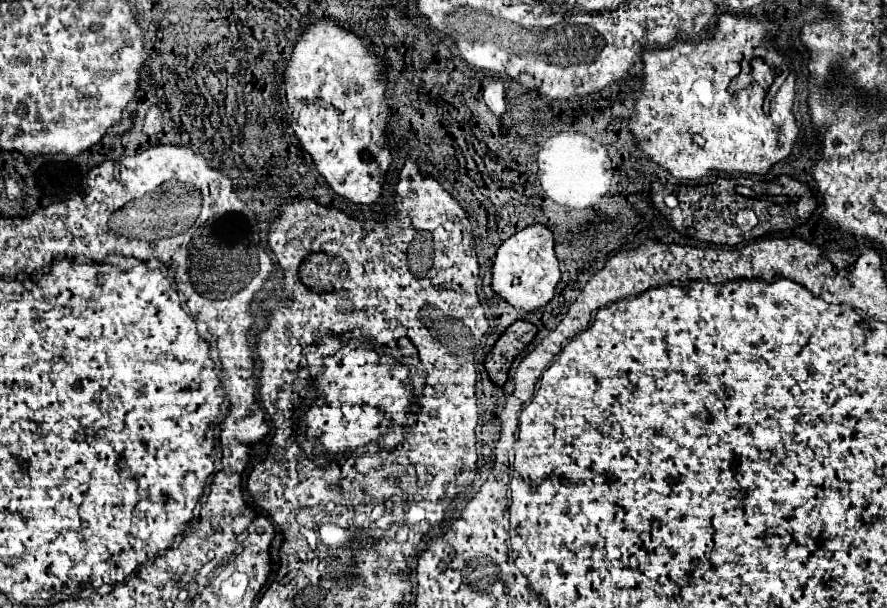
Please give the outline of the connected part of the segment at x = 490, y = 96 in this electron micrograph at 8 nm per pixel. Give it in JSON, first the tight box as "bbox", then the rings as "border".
{"bbox":[484,82,506,116],"border":[[[500,82],[488,84],[484,90],[484,102],[496,116],[502,116],[506,112],[506,90],[504,90],[504,86]]]}

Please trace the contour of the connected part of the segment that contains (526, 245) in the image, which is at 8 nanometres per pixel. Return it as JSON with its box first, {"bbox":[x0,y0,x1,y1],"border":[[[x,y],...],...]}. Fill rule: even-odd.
{"bbox":[492,224,560,310],"border":[[[530,224],[512,234],[498,248],[492,272],[492,288],[508,304],[522,310],[538,310],[540,306],[550,302],[554,296],[554,288],[560,280],[560,264],[554,252],[552,230],[544,224]]]}

